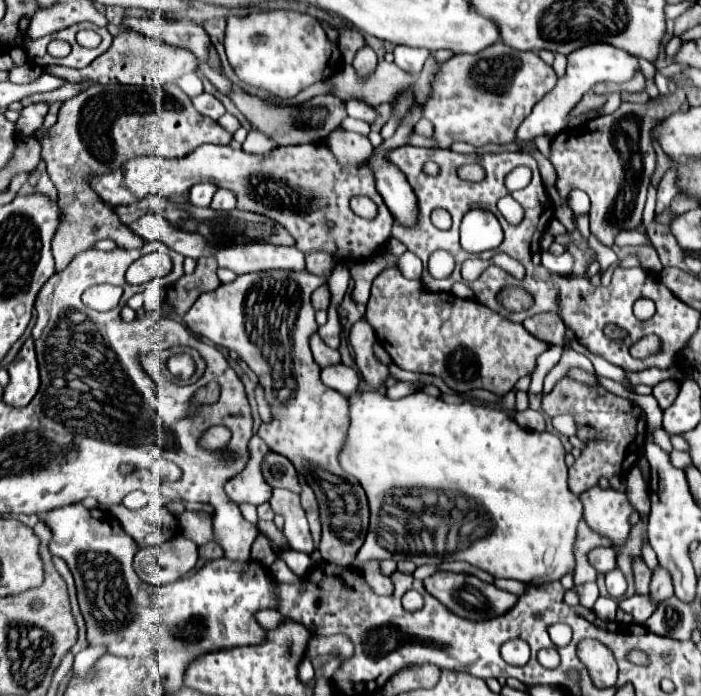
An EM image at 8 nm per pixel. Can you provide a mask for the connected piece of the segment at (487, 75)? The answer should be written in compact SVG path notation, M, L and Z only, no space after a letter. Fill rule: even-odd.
M498 41L476 55L454 55L444 61L422 103L422 117L434 125L440 147L450 147L456 141L470 145L518 143L536 159L543 182L554 186L557 174L552 163L534 147L534 143L516 141L516 127L530 115L532 107L556 87L556 79L554 69L546 65L538 53L516 51Z

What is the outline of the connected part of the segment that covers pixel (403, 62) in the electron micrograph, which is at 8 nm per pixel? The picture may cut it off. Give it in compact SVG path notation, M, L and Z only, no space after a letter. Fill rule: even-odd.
M396 45L394 49L394 63L404 69L406 73L418 75L424 67L424 61L428 59L428 49L414 49L414 47L406 47L406 45Z

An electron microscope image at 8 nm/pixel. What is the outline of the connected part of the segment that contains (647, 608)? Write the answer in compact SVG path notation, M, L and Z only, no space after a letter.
M634 595L620 601L620 607L634 617L634 623L640 623L640 625L644 625L646 619L654 613L656 605L658 603L652 601L650 595Z

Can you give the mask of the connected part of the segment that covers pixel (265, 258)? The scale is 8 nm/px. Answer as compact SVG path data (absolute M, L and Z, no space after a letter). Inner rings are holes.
M266 243L220 249L220 253L216 253L216 259L220 267L232 269L238 275L270 271L270 269L282 269L282 271L306 269L304 255L296 247L278 247Z

